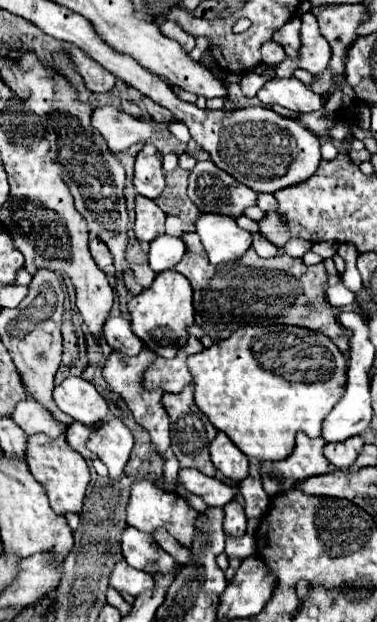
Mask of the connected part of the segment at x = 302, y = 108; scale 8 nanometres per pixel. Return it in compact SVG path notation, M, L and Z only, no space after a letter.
M297 78L271 80L257 92L257 98L263 106L281 104L293 112L315 112L323 106L321 96L309 90L309 86L305 86Z

